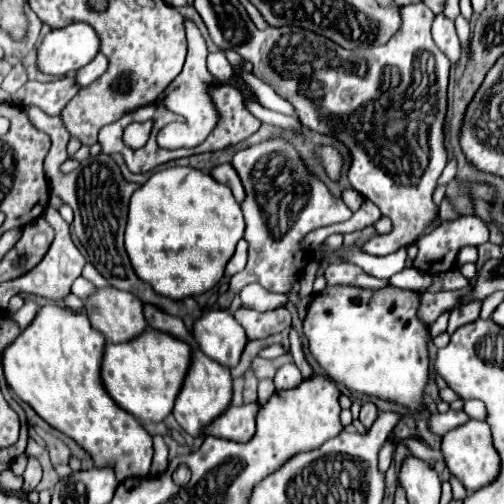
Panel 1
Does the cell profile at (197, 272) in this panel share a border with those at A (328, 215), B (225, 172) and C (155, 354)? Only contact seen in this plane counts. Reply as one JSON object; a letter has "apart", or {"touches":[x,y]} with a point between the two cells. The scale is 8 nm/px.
{"A":{"touches":[243,220]},"B":{"touches":[224,185]},"C":"apart"}

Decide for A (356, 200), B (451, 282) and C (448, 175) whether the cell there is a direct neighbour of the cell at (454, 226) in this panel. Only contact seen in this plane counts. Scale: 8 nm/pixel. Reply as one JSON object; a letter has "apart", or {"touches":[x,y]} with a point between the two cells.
{"A":"apart","B":{"touches":[443,272]},"C":"apart"}

